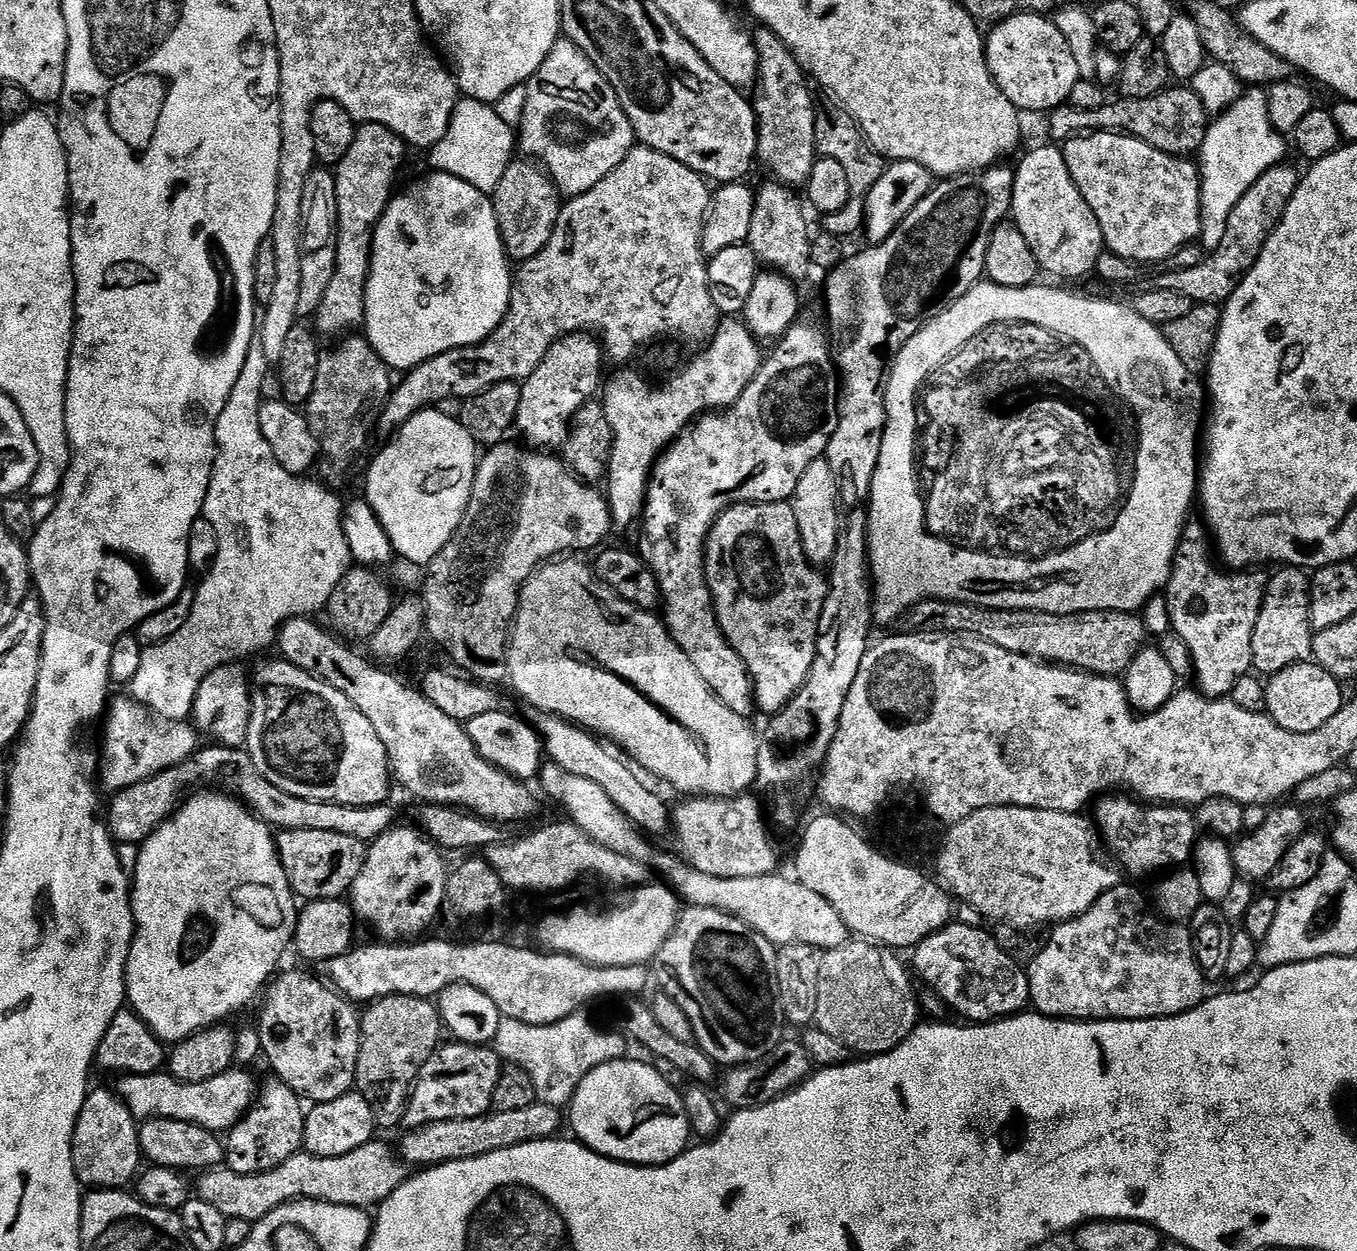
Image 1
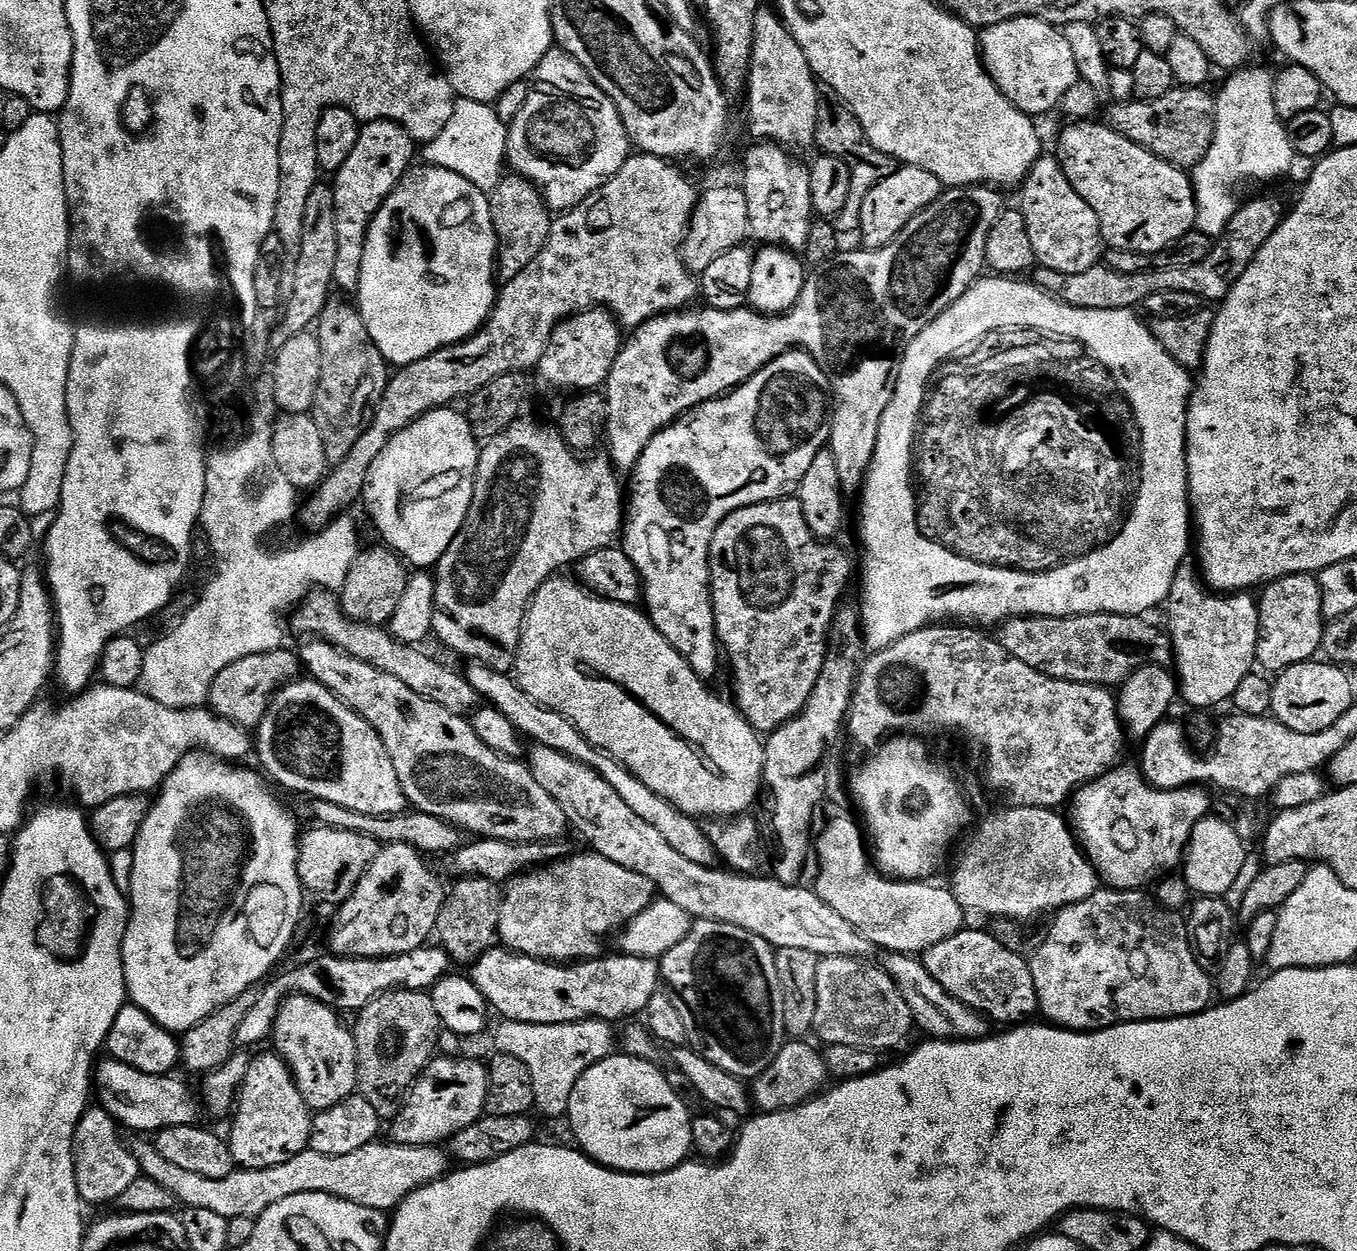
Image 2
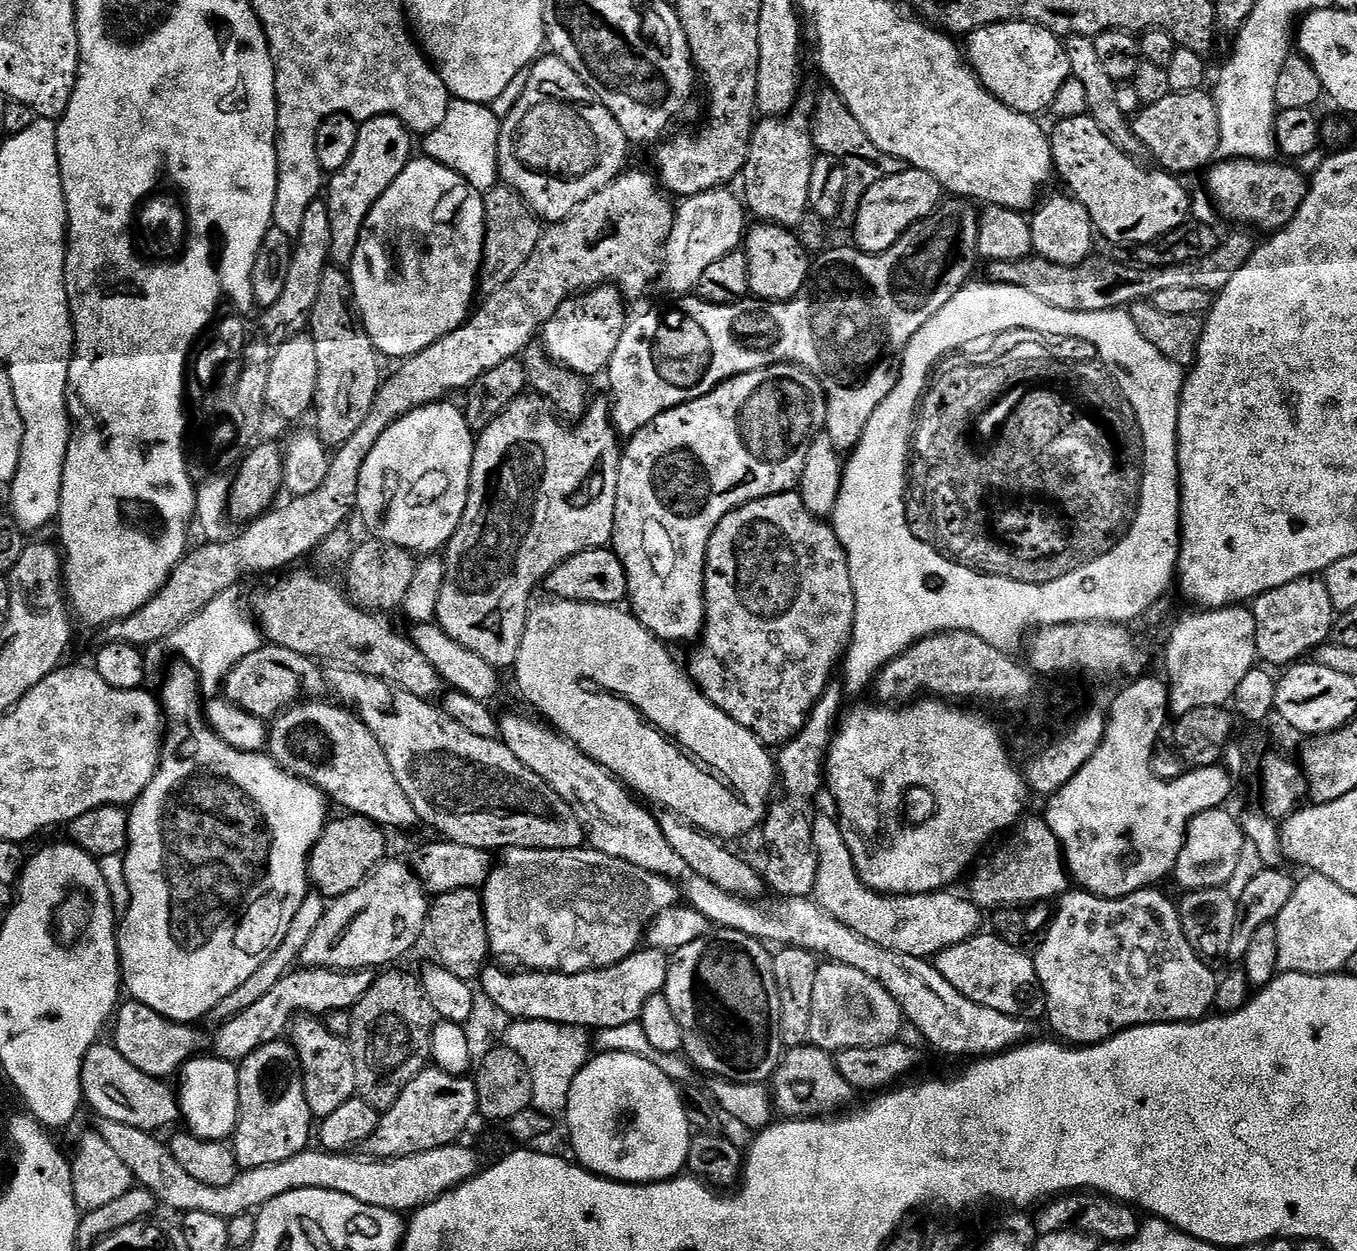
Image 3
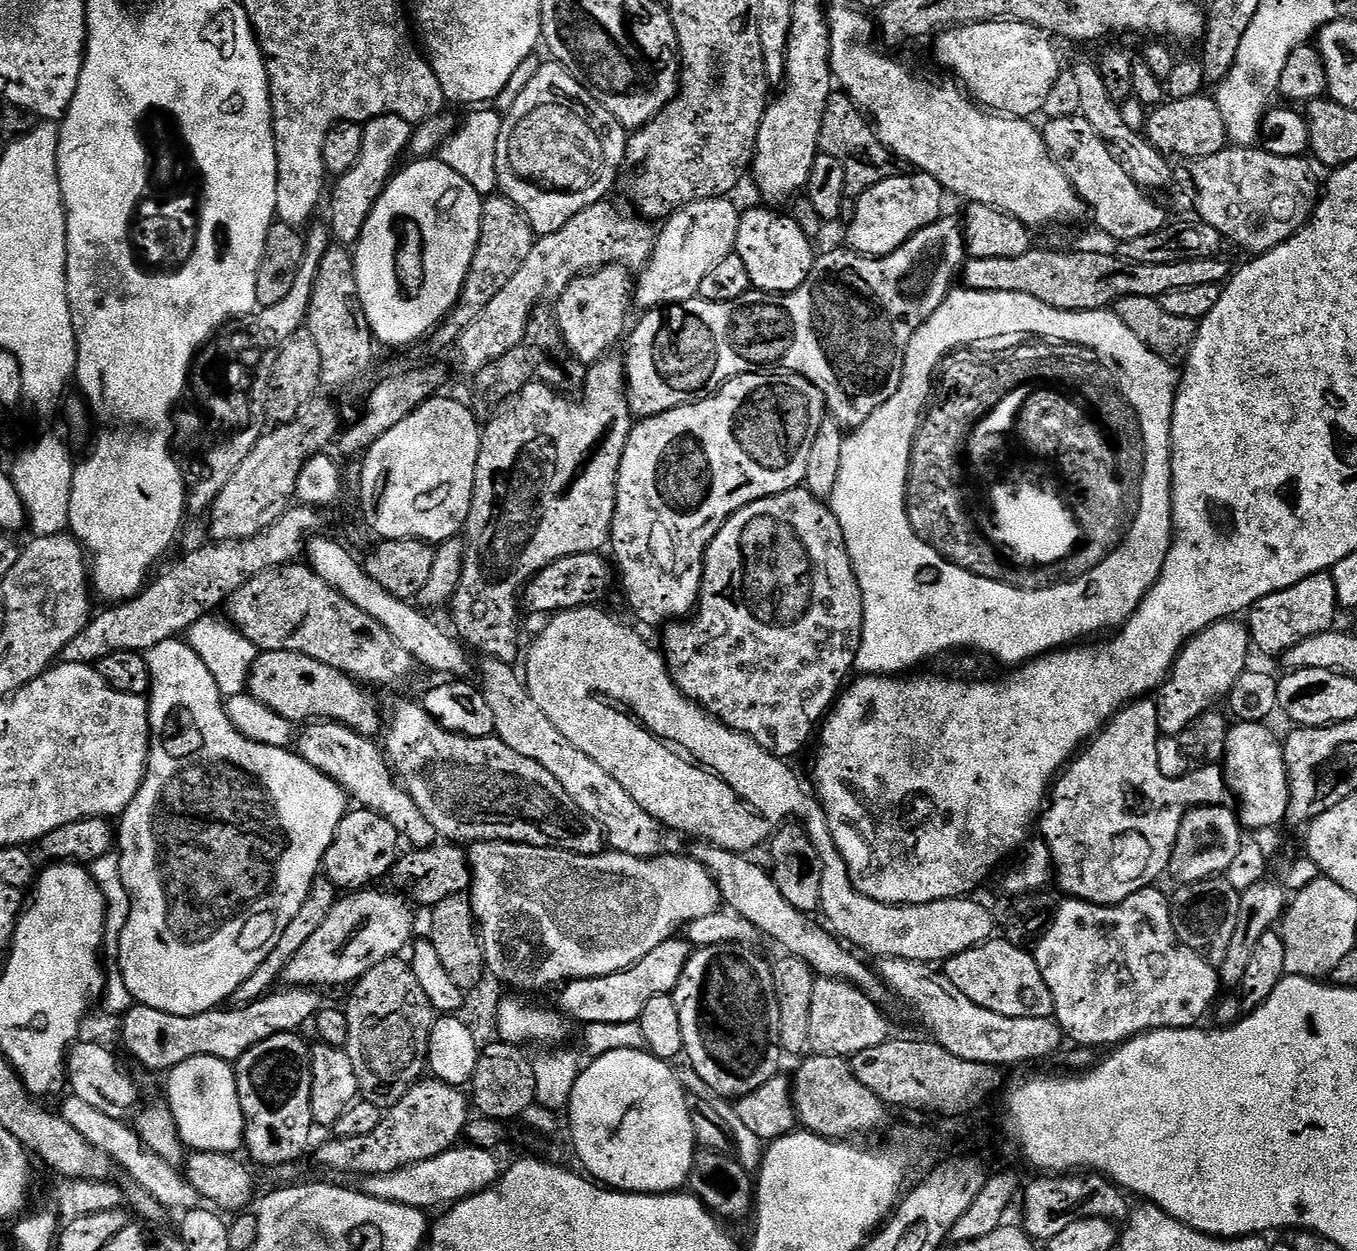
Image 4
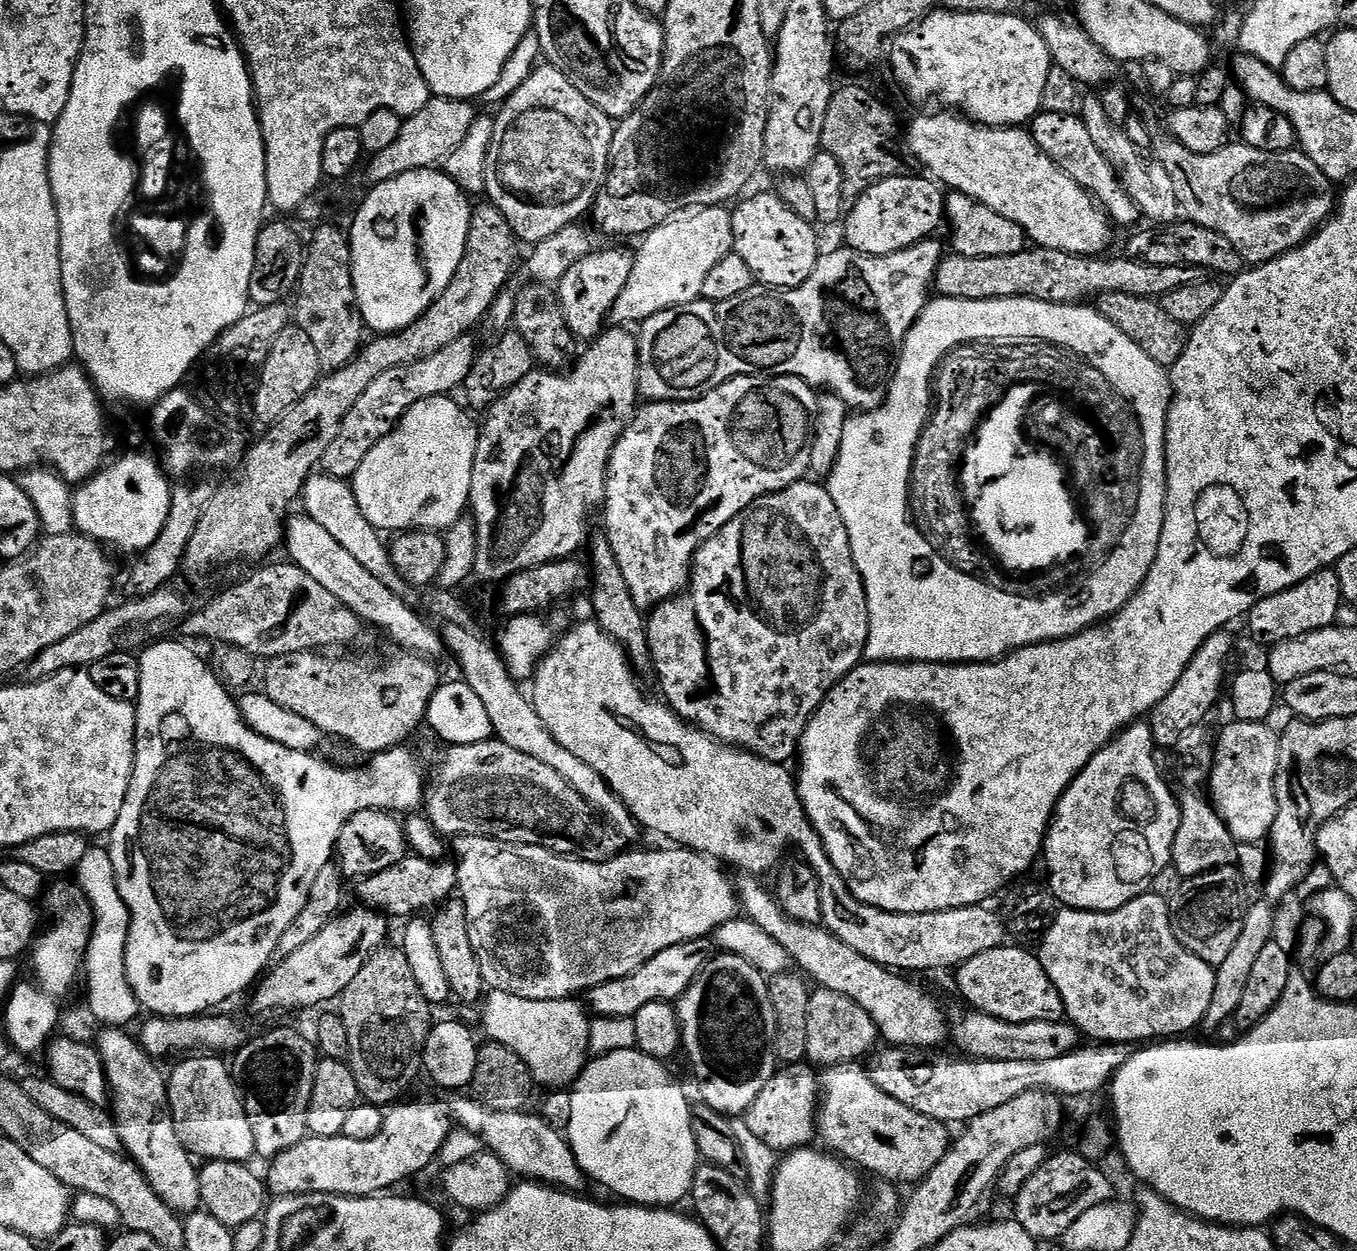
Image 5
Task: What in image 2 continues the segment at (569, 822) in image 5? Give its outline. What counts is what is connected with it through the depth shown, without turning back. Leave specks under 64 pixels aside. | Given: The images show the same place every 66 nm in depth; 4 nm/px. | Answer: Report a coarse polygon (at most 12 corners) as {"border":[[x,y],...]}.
{"border":[[312,638],[303,671],[374,726],[415,811],[543,844],[566,810],[471,719]]}

